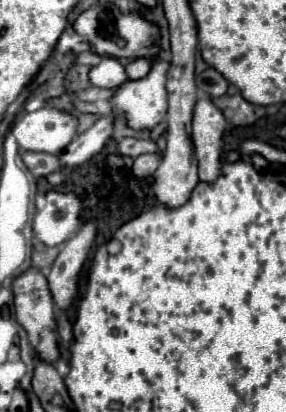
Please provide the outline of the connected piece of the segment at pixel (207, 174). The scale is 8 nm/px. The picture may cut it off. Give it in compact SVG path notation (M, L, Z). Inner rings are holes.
M209 96L199 98L193 108L193 142L199 160L199 180L213 182L221 172L221 138L225 132L225 116Z

